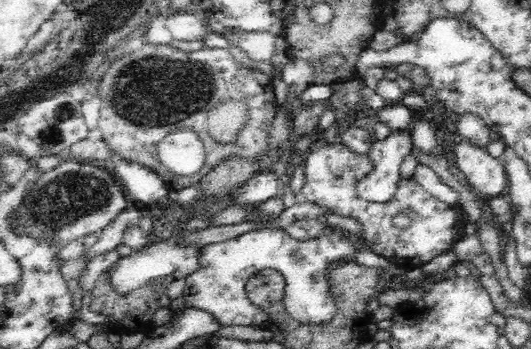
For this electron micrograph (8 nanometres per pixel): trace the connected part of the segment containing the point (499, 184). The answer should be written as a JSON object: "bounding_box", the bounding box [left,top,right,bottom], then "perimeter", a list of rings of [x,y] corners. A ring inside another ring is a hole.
{"bounding_box":[454,141,507,198],"perimeter":[[[462,141],[455,147],[454,157],[457,167],[464,173],[464,182],[475,187],[477,193],[491,195],[494,198],[507,190],[507,168],[501,158],[491,157],[486,148]]]}

